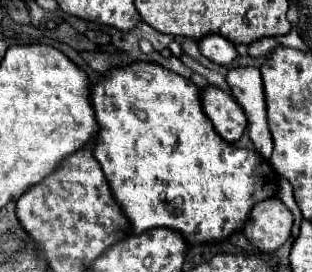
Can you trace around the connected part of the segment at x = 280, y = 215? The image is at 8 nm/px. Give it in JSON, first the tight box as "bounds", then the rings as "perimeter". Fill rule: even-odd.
{"bounds":[243,198,293,252],"perimeter":[[[279,198],[259,202],[251,216],[243,234],[255,248],[261,250],[263,246],[265,252],[275,252],[287,242],[293,228],[293,214]]]}

